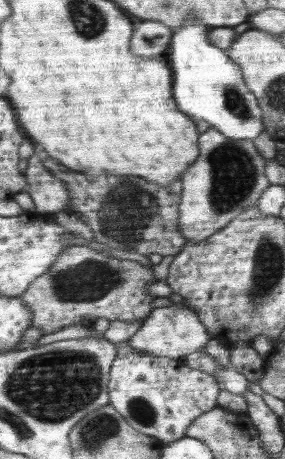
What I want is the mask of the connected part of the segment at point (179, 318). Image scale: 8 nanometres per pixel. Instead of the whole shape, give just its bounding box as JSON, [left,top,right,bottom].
[126,304,210,360]

